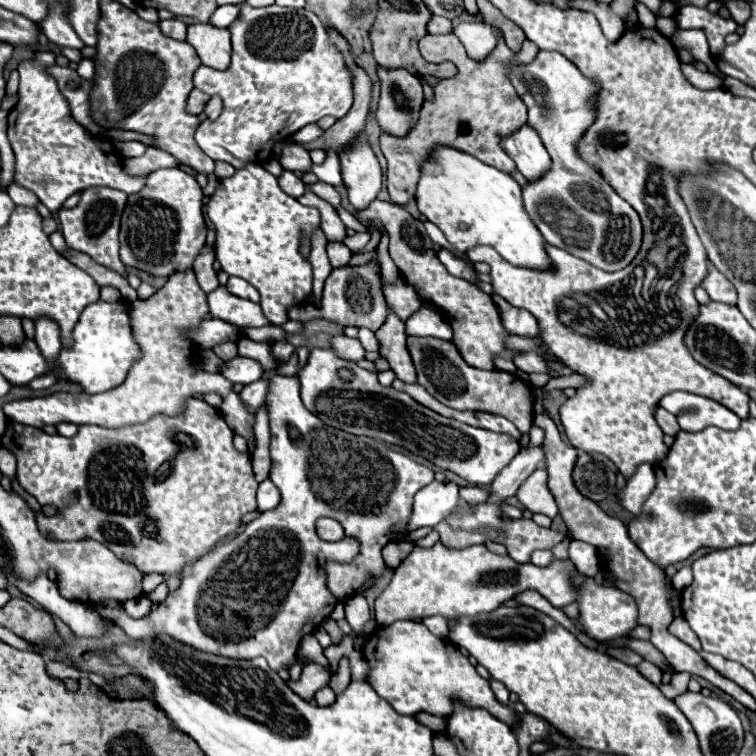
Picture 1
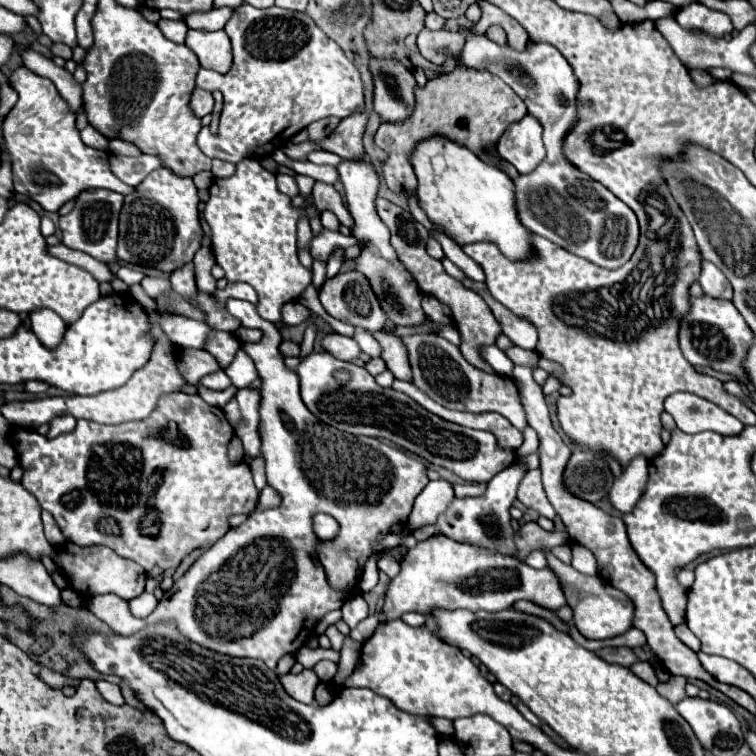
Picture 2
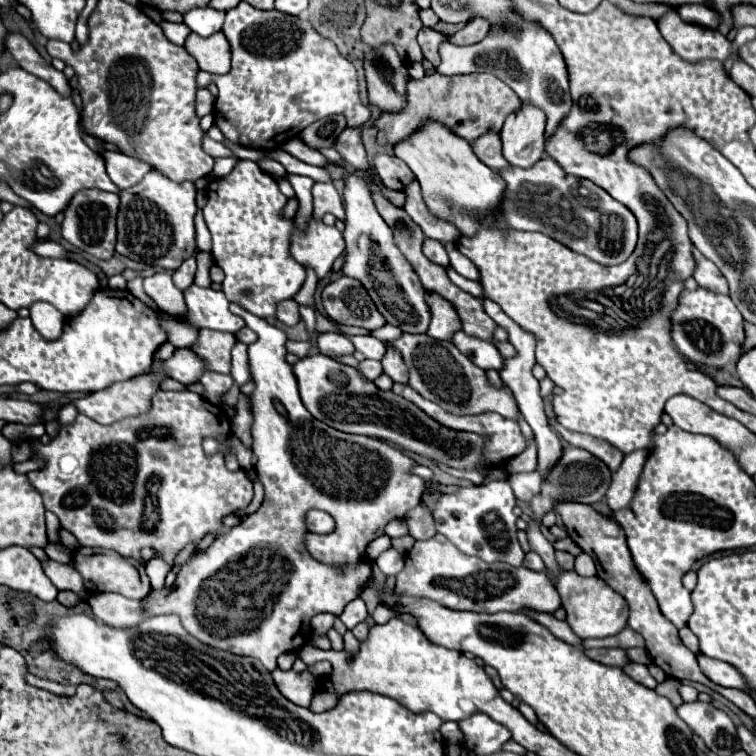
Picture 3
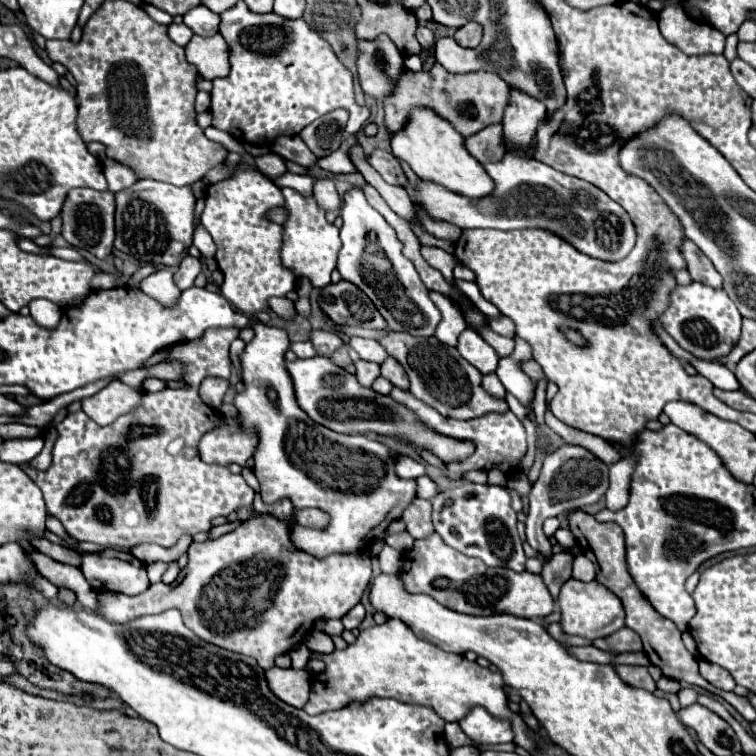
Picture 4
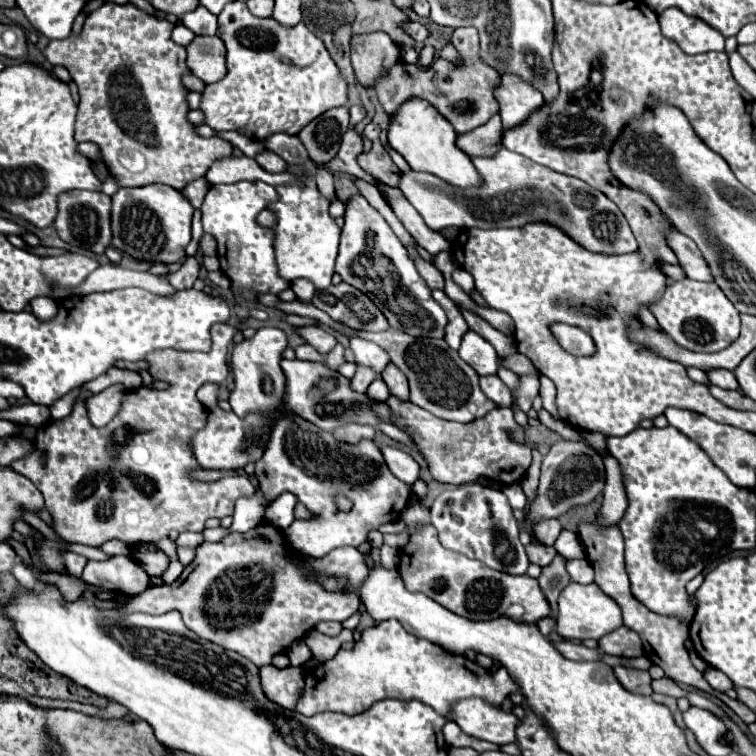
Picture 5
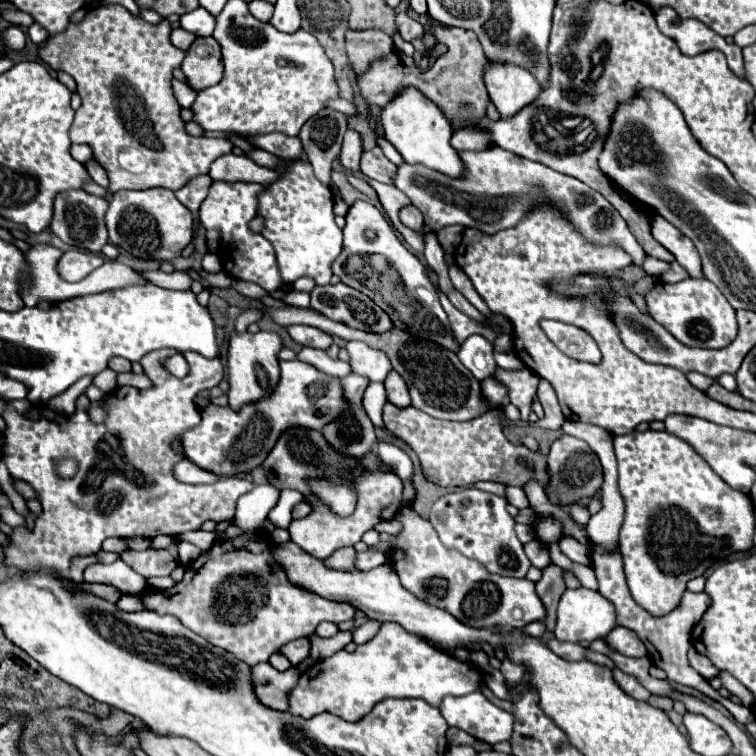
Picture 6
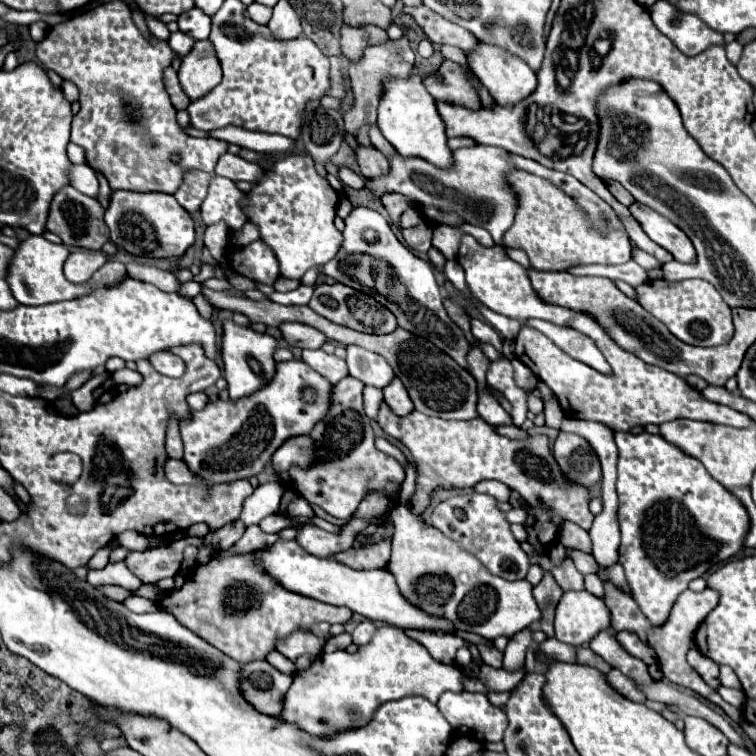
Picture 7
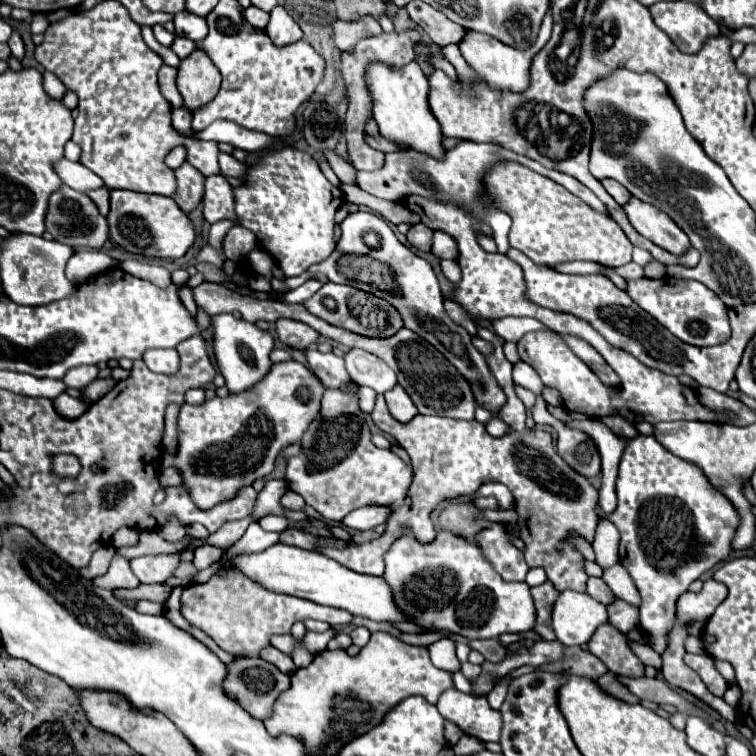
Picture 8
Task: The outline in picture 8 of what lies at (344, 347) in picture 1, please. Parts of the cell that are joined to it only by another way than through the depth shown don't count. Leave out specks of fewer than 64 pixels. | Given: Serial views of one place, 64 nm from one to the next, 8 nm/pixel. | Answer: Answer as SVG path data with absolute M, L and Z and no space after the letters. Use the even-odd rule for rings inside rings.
M288 318L278 320L274 326L276 326L276 334L278 334L280 342L286 344L286 346L290 346L290 348L298 348L298 350L316 346L316 340L320 336L308 324L296 322L296 320L288 320Z

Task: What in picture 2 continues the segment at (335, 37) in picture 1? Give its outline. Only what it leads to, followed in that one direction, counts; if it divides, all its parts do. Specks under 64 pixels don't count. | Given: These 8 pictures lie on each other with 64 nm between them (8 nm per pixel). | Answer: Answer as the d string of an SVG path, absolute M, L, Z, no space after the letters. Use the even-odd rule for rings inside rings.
M354 114L340 122L340 126L328 136L328 140L320 142L322 148L328 152L338 154L342 160L362 160L364 148L362 148L362 134L366 126L368 116Z

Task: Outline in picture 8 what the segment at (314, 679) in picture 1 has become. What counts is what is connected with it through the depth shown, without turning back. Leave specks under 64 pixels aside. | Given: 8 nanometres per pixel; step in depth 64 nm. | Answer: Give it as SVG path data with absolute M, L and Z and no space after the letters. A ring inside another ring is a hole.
M240 658L228 664L228 680L224 680L224 692L230 700L236 700L244 710L252 712L252 718L264 720L272 714L272 704L288 688L290 676L282 674L274 664L262 658Z

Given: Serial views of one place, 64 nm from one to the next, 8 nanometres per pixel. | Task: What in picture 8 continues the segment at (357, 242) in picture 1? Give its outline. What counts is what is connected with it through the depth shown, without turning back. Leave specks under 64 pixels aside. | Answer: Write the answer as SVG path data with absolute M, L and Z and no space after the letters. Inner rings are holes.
M282 146L278 150L266 152L256 164L248 168L248 172L242 176L242 184L234 188L234 220L220 220L212 224L210 228L210 246L222 252L222 238L232 226L244 226L256 234L258 246L264 252L270 252L272 260L284 270L286 276L300 276L304 270L308 270L312 264L318 264L326 260L332 250L336 248L334 244L334 214L336 210L344 204L344 194L340 188L332 186L328 178L322 174L318 168L318 162L296 148Z

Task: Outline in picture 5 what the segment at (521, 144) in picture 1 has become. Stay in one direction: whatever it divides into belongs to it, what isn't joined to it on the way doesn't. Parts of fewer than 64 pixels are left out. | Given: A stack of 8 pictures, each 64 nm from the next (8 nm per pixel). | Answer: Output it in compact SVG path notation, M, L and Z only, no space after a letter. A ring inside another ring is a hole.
M500 74L500 84L494 88L496 102L500 106L500 116L504 128L518 126L524 122L536 108L544 104L544 98L532 84L520 80L516 74Z

